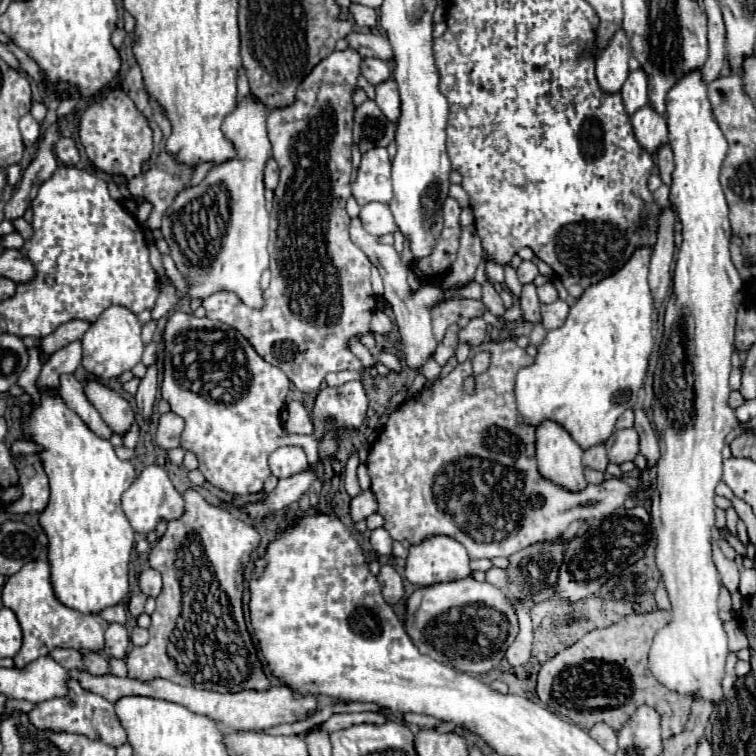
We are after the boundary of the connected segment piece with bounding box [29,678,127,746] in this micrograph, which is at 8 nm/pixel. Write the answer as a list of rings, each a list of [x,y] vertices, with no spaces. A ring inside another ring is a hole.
[[[75,678],[69,680],[69,694],[65,698],[53,698],[49,702],[35,704],[35,708],[29,712],[29,718],[37,728],[43,728],[43,730],[63,730],[63,732],[85,734],[87,738],[95,738],[111,746],[121,746],[127,742],[127,734],[115,714],[115,706],[105,698],[101,698],[99,694],[85,690]]]

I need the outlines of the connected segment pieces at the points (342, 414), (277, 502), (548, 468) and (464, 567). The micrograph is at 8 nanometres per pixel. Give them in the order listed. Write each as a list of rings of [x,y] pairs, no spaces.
[[[351,380],[337,388],[323,388],[317,394],[315,416],[321,420],[333,420],[341,428],[357,428],[365,420],[367,394],[359,380]]]
[[[309,464],[303,472],[293,474],[289,478],[281,478],[277,488],[269,494],[267,500],[257,500],[253,504],[247,504],[245,512],[251,516],[265,516],[269,512],[281,510],[293,502],[297,502],[305,490],[309,490],[309,486],[319,480],[317,474],[317,464]]]
[[[555,420],[537,424],[537,464],[545,478],[565,486],[567,490],[583,490],[583,448]]]
[[[429,536],[409,548],[405,578],[417,586],[431,586],[471,576],[469,554],[449,536]]]

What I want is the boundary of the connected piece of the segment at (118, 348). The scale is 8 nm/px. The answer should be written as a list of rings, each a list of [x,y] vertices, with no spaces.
[[[109,306],[97,322],[83,336],[83,366],[89,374],[109,380],[117,378],[121,372],[131,370],[135,364],[141,362],[145,344],[141,340],[141,322],[139,318],[125,306]]]

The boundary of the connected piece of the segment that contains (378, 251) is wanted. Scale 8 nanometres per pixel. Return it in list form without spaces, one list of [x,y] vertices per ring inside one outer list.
[[[353,218],[351,220],[351,230],[349,232],[351,232],[353,242],[377,266],[377,270],[379,270],[379,274],[383,278],[383,284],[385,284],[383,298],[389,302],[389,306],[391,306],[391,310],[395,314],[395,322],[397,322],[401,340],[405,344],[405,360],[407,360],[407,366],[419,370],[423,366],[423,362],[435,352],[435,346],[437,346],[437,340],[435,340],[435,336],[431,332],[431,316],[429,316],[429,310],[431,310],[431,306],[437,300],[443,298],[441,288],[435,284],[435,296],[413,296],[411,290],[409,290],[409,286],[407,286],[407,266],[401,262],[401,258],[397,256],[395,248],[393,246],[385,246],[375,236],[371,236],[369,232],[365,232],[365,228],[363,228],[363,224],[361,224],[359,218]]]

